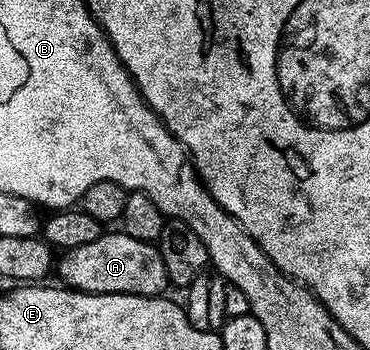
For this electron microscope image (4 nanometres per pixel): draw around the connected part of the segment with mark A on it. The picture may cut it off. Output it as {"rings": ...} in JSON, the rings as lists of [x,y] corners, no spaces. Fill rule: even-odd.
{"rings":[[[123,230],[106,231],[95,242],[87,242],[87,246],[70,248],[60,257],[56,265],[56,275],[61,275],[60,283],[79,292],[118,292],[128,296],[161,296],[164,288],[170,287],[169,275],[163,266],[160,247],[154,246],[148,240],[136,240]]]}

